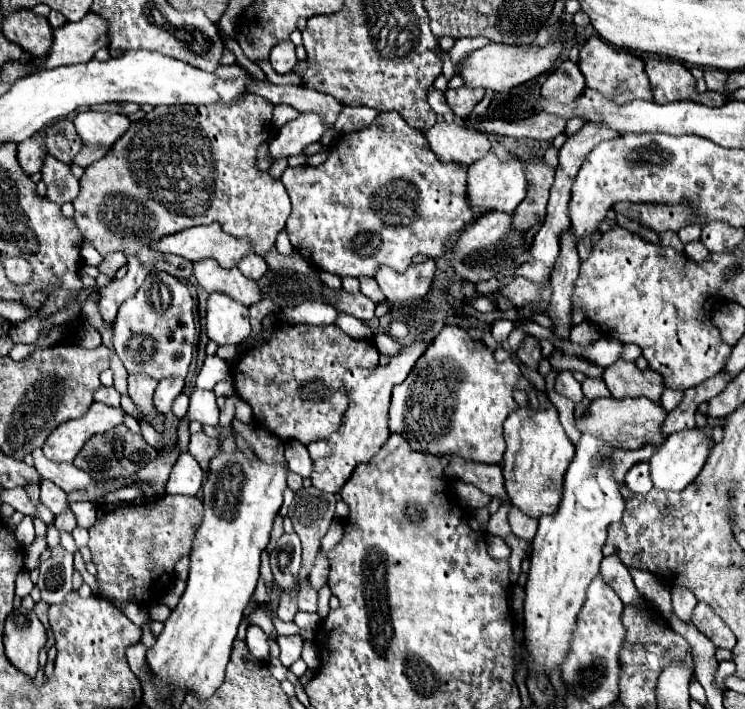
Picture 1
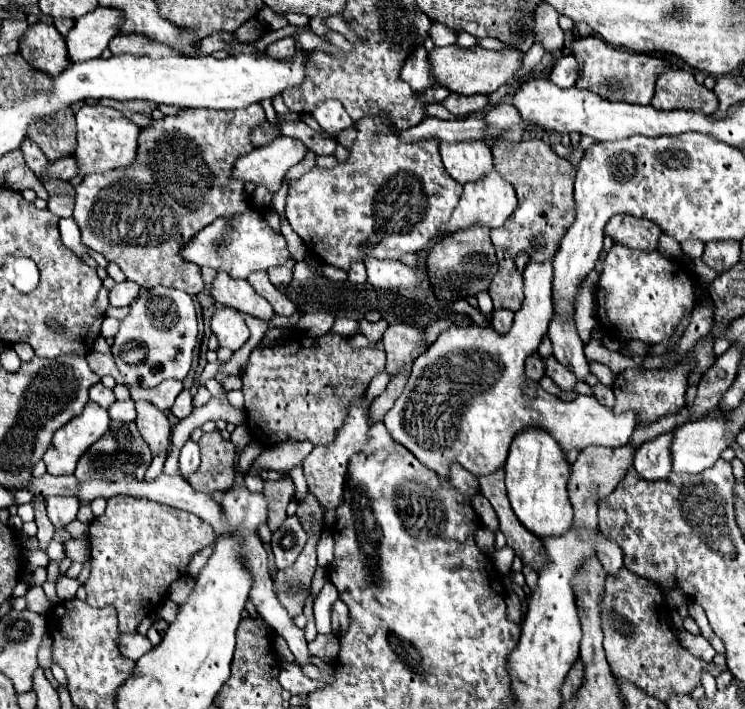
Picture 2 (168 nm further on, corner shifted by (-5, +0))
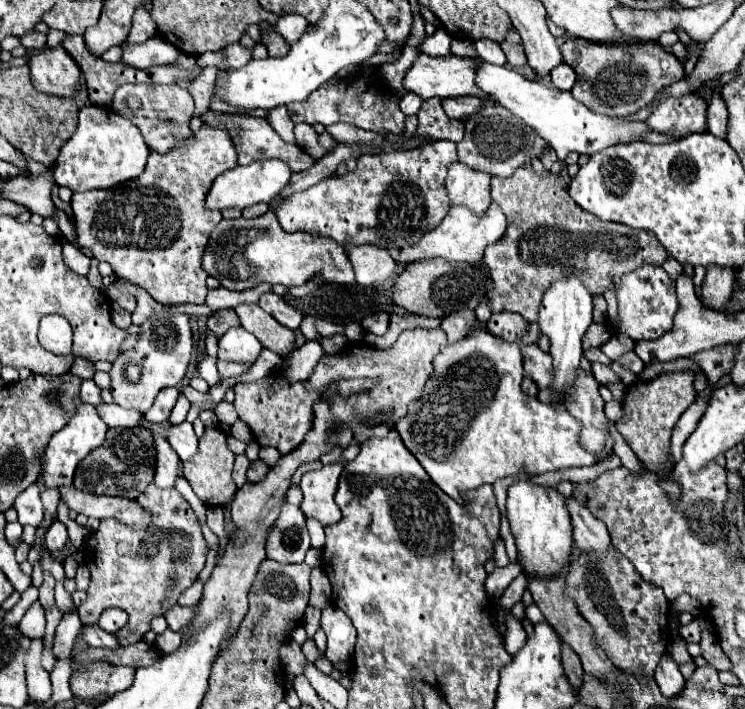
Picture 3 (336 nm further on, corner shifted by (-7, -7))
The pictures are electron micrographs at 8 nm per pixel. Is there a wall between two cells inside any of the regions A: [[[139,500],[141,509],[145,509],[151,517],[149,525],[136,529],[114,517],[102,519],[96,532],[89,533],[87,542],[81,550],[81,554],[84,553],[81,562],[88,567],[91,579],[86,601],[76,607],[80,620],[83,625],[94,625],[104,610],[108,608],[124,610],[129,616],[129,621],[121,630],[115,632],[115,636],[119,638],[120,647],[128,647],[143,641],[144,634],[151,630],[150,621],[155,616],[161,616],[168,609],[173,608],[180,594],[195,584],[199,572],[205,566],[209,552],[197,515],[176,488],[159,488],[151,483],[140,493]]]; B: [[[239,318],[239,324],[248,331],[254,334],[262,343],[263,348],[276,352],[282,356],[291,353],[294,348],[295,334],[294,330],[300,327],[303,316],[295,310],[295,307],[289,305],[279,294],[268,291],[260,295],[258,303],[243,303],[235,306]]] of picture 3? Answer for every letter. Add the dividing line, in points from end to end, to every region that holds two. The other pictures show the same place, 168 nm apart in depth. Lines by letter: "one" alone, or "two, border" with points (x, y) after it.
A: one
B: two, border (256, 303), (281, 325), (293, 331)

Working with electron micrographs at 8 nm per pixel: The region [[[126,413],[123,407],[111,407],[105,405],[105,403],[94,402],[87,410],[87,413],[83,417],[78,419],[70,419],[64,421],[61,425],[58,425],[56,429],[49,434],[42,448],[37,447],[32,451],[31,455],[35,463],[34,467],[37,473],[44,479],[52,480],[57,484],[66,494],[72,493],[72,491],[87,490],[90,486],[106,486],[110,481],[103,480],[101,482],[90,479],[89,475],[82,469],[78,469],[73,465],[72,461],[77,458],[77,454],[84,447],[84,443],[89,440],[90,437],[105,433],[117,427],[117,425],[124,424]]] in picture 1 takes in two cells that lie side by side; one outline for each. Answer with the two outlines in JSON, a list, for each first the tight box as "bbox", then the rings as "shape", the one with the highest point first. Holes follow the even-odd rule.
[{"bbox":[42,402,126,463],"shape":[[[94,402],[83,417],[64,421],[53,429],[42,445],[43,454],[50,461],[72,463],[90,437],[124,424],[126,416],[121,406]]]},{"bbox":[31,447,110,494],"shape":[[[37,447],[31,455],[37,473],[44,479],[52,480],[66,494],[70,494],[72,491],[87,490],[90,486],[106,486],[110,483],[108,480],[99,482],[90,479],[85,471],[78,469],[73,463],[50,461],[43,454],[42,448]]]}]

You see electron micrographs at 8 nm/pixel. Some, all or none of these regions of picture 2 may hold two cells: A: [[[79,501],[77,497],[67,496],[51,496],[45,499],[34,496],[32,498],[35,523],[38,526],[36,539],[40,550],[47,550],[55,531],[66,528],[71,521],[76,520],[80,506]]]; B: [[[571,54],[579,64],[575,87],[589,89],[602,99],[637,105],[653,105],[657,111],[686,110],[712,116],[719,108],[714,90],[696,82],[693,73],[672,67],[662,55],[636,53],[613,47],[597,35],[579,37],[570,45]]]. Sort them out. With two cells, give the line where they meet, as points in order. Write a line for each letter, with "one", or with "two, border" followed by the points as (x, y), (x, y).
A: two, border (44, 499), (46, 514), (55, 530)
B: two, border (671, 67), (655, 81), (650, 103)

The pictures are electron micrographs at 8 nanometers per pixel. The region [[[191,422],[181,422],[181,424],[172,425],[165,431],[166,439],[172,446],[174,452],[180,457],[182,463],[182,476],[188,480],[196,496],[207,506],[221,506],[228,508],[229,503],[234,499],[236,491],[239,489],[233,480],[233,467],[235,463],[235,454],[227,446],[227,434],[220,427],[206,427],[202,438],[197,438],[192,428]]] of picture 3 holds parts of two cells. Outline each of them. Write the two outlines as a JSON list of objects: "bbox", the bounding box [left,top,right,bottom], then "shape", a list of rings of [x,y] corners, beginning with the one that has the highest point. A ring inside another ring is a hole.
[{"bbox":[164,421,199,464],"shape":[[[184,421],[181,424],[172,425],[164,432],[166,439],[180,457],[182,464],[191,461],[191,458],[198,453],[199,438],[196,437],[192,427],[191,422]]]},{"bbox":[182,427,239,508],"shape":[[[206,427],[199,438],[198,453],[182,464],[182,476],[188,480],[196,496],[207,506],[228,508],[239,489],[233,480],[235,454],[227,446],[227,434],[220,427]]]}]

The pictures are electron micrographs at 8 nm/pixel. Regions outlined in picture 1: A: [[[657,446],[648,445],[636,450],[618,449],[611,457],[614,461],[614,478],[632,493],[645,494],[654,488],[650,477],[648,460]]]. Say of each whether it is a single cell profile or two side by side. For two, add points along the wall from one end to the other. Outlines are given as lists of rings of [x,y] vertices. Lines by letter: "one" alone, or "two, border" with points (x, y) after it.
A: two, border (647, 462), (637, 462), (624, 475), (624, 483)

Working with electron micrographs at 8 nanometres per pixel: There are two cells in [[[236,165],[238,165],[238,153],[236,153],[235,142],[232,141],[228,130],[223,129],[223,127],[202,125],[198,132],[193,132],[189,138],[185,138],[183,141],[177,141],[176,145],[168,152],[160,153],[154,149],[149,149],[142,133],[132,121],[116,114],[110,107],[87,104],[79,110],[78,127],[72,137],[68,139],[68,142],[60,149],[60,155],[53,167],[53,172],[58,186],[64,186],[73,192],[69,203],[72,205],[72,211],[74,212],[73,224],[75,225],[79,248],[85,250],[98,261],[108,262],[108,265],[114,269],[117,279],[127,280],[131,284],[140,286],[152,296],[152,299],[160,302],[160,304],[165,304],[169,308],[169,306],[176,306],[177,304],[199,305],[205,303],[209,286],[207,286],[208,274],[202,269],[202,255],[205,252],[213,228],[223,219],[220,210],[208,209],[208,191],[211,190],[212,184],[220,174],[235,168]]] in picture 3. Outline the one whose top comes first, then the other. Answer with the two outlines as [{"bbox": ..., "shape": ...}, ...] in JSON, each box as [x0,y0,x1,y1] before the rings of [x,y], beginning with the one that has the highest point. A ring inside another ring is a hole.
[{"bbox":[53,104,150,193],"shape":[[[87,104],[79,110],[78,127],[60,149],[53,167],[55,182],[73,193],[113,188],[133,180],[144,172],[150,149],[132,121],[116,114],[110,107]]]},{"bbox":[69,125,238,308],"shape":[[[202,125],[198,132],[193,132],[189,138],[185,138],[183,141],[177,141],[176,145],[165,153],[150,149],[144,172],[140,176],[137,176],[133,180],[117,184],[113,188],[92,189],[86,192],[74,192],[72,194],[72,199],[69,203],[72,205],[72,211],[74,212],[73,224],[75,225],[79,248],[85,250],[85,252],[98,261],[108,262],[108,265],[114,269],[117,279],[127,280],[131,284],[140,286],[140,288],[143,288],[143,290],[146,290],[152,296],[152,299],[160,302],[160,304],[165,304],[167,308],[169,306],[176,306],[177,304],[204,304],[209,292],[209,286],[207,286],[208,274],[202,269],[202,255],[205,252],[213,228],[223,219],[220,210],[208,209],[208,191],[211,190],[212,184],[214,184],[220,174],[231,170],[231,168],[235,168],[236,165],[238,165],[238,153],[236,153],[235,142],[232,141],[228,130],[223,129],[223,127]]]}]

